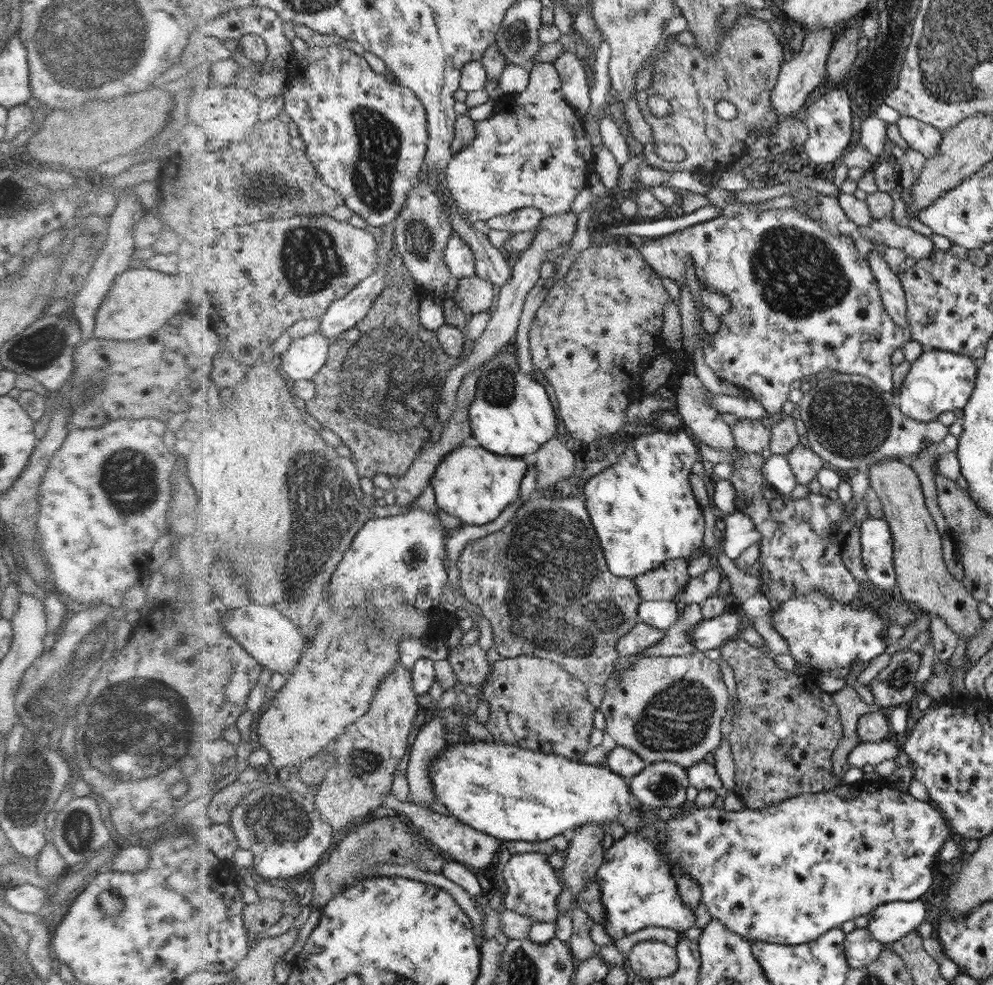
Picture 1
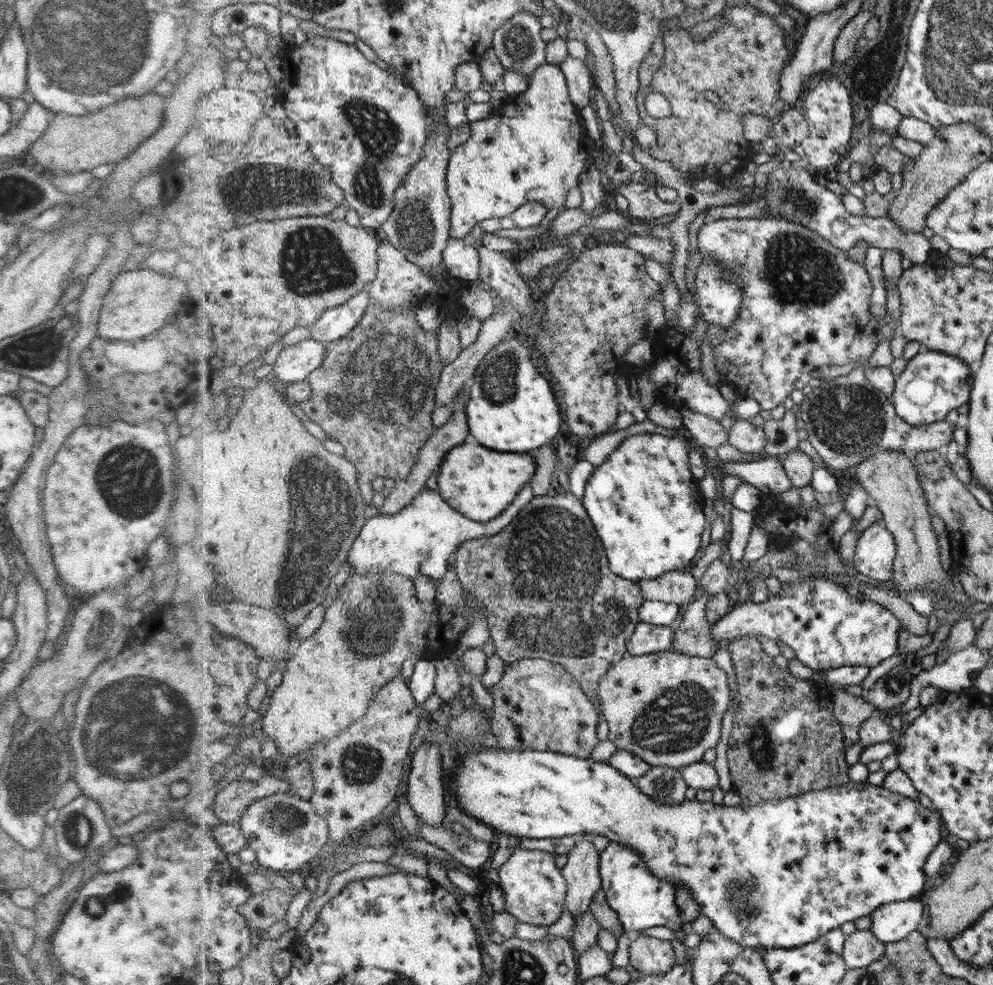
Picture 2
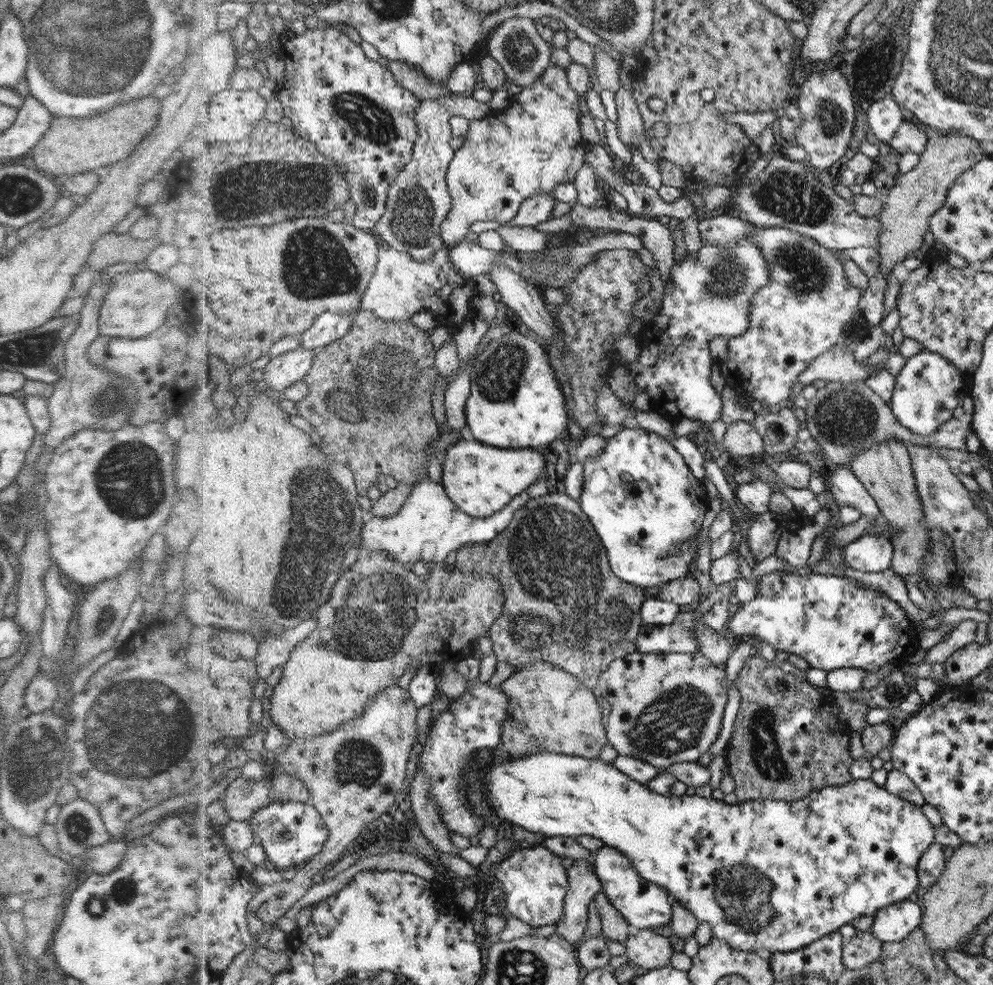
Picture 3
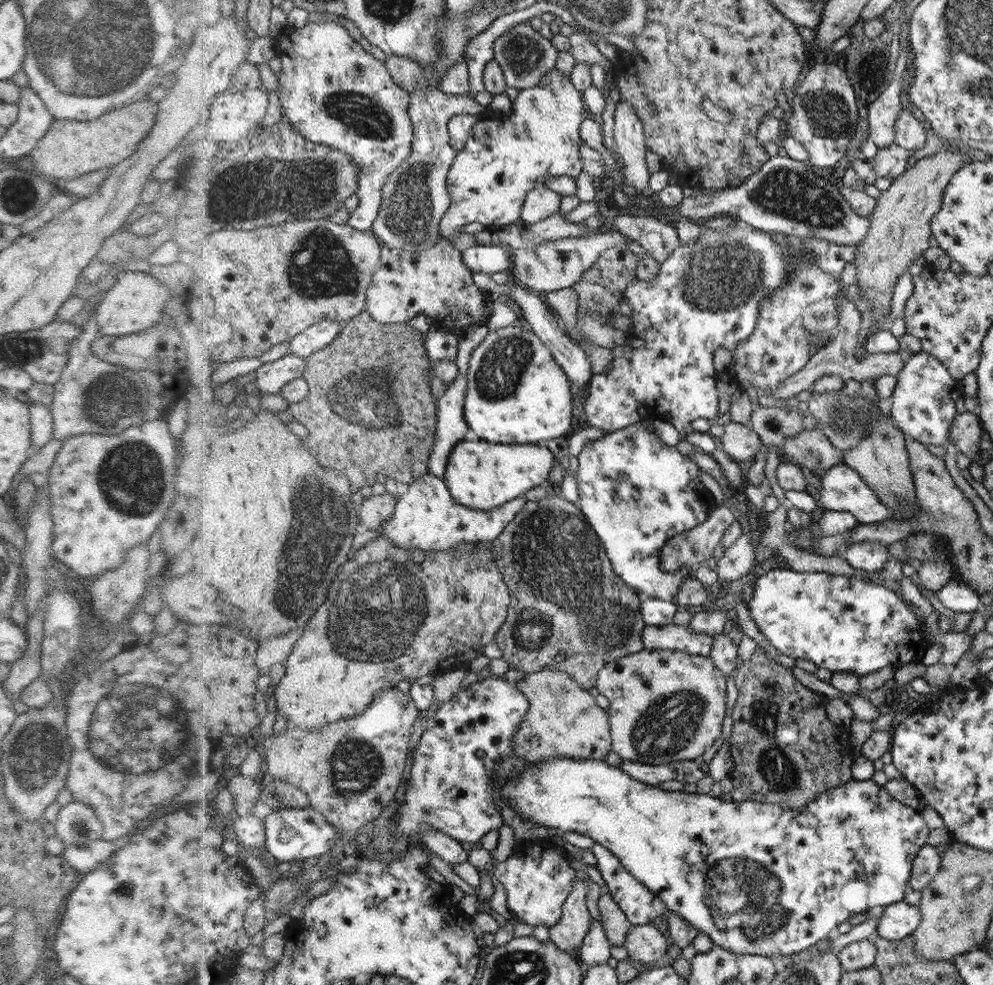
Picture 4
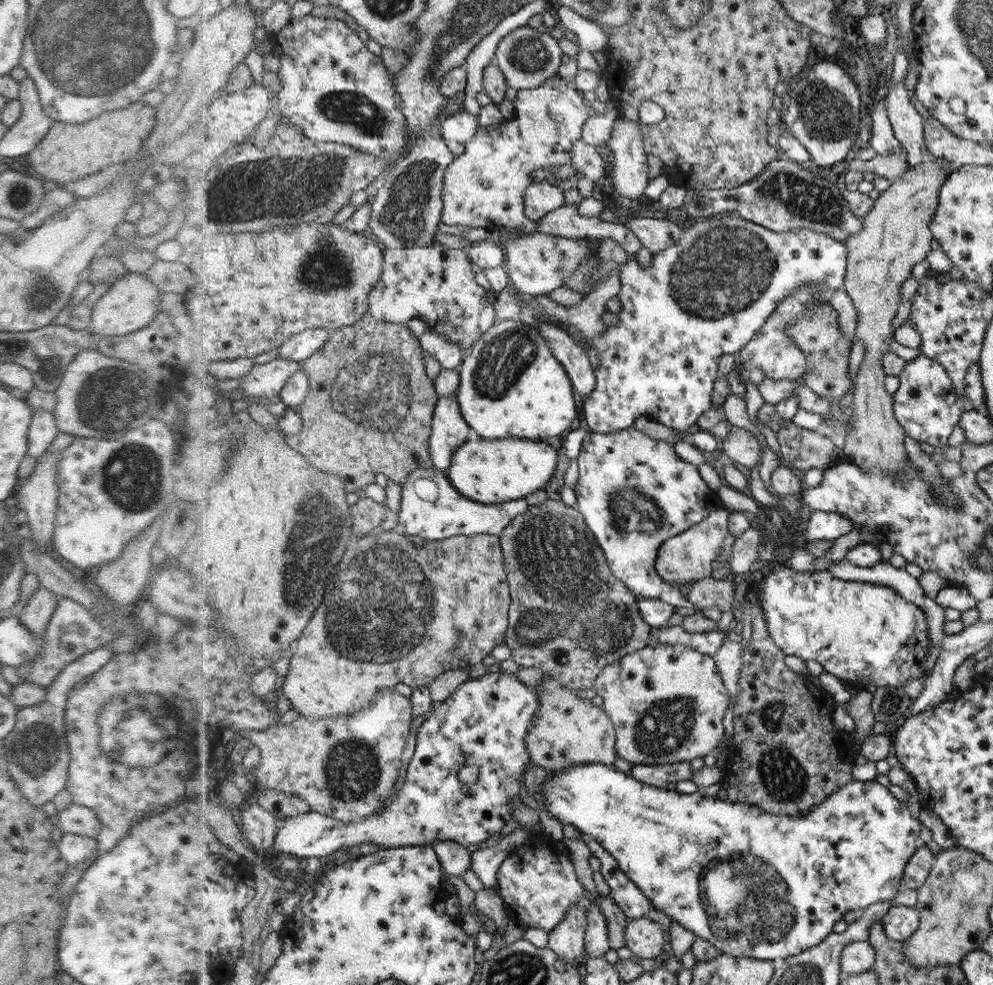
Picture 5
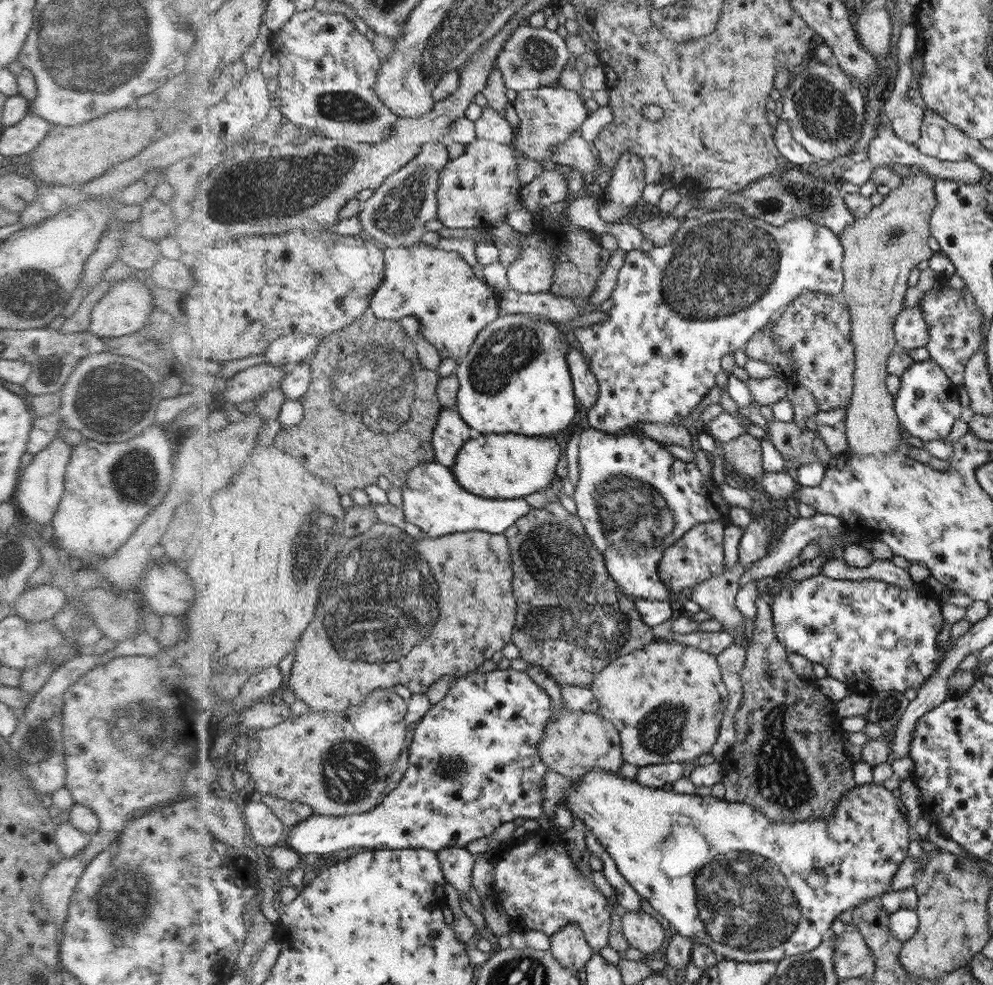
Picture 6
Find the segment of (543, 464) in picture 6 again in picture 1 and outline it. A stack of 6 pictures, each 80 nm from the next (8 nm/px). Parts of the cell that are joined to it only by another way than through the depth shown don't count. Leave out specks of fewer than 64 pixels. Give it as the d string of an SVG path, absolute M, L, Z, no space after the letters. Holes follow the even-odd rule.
M472 435L467 437L458 448L446 454L432 478L432 484L436 503L449 520L480 526L496 520L504 508L519 497L521 482L529 470L530 461L527 457L498 456L480 444L473 445L472 438L475 439Z

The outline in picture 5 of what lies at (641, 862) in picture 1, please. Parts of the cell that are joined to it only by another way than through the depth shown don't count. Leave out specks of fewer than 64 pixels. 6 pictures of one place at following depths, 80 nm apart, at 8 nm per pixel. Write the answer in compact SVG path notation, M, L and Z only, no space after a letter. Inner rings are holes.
M591 837L587 839L591 854L600 861L602 876L610 886L609 895L622 909L627 919L647 917L648 912L654 907L649 897L637 887L634 880L630 880L627 874L622 872L616 859L596 839Z

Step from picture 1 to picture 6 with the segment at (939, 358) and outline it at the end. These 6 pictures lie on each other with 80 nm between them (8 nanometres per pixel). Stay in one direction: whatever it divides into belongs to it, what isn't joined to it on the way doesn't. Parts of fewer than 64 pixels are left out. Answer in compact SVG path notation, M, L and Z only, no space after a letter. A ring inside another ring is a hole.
M933 359L916 361L902 373L899 391L894 395L901 426L921 441L930 443L947 440L952 424L960 416L957 388Z

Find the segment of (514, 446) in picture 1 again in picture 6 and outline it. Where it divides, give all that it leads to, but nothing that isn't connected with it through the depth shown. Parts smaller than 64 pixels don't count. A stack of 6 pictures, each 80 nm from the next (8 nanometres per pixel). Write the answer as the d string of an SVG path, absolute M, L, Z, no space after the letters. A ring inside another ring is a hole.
M524 313L500 315L480 332L466 356L458 360L455 375L459 380L455 408L470 428L482 435L518 434L542 437L570 426L576 416L575 390L568 363L566 330L548 319Z

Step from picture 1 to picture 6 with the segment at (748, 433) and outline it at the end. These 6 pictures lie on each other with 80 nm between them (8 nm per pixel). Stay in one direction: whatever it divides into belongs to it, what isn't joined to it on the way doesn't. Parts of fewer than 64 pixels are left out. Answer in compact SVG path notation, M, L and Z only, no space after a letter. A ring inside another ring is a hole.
M746 433L722 445L723 458L732 464L733 471L752 479L759 479L763 474L761 440Z

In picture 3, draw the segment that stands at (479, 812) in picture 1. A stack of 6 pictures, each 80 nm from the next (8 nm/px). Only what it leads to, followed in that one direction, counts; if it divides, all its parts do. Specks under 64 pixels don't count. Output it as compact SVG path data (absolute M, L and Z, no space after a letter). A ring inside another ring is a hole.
M557 752L530 753L521 757L511 756L500 762L495 759L484 768L478 790L488 802L488 810L502 822L510 822L522 826L528 832L536 832L545 837L551 836L586 836L591 835L604 842L604 846L618 849L629 856L633 867L647 880L660 885L669 892L672 901L680 901L690 910L690 914L700 924L708 924L713 930L713 936L726 941L731 948L739 951L768 950L768 952L792 952L808 947L821 936L829 935L840 926L851 923L861 916L874 916L878 910L906 898L918 886L919 860L931 844L938 844L938 828L930 816L926 816L926 808L919 807L902 797L890 793L884 787L877 786L871 779L857 779L850 783L823 788L814 791L795 801L759 799L742 801L734 804L723 800L702 796L675 794L658 794L645 785L626 776L612 763L601 761L599 758L589 759L581 756L570 756Z

